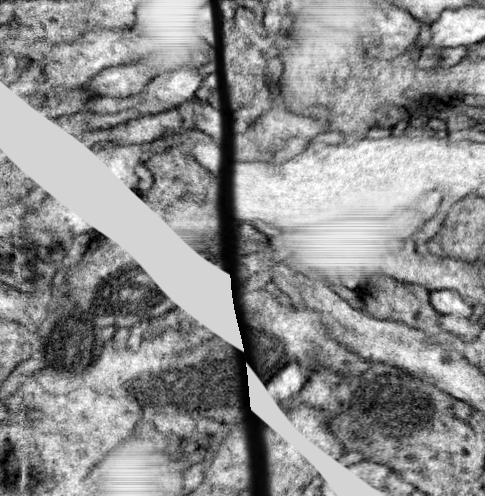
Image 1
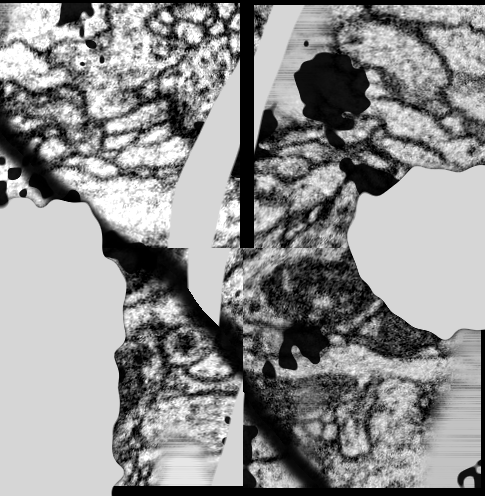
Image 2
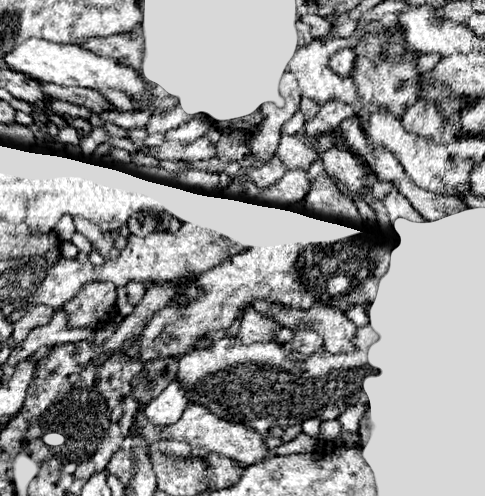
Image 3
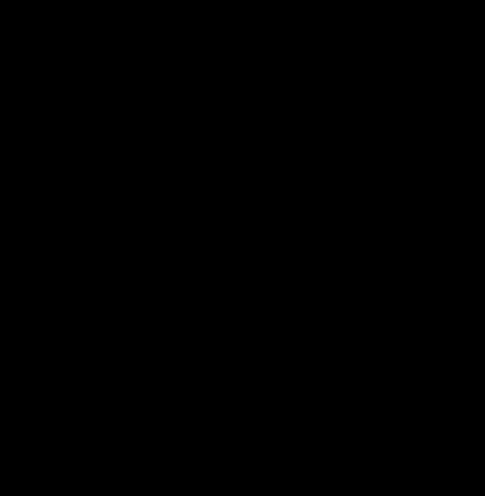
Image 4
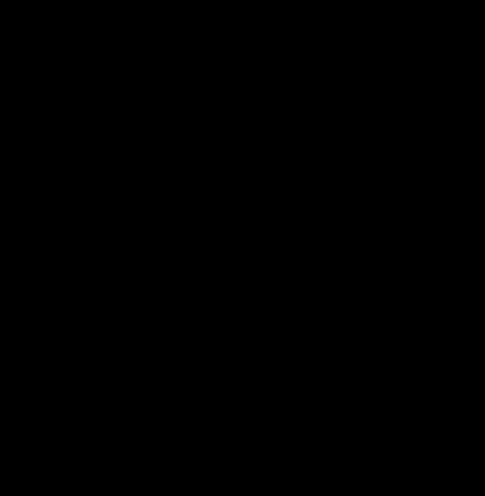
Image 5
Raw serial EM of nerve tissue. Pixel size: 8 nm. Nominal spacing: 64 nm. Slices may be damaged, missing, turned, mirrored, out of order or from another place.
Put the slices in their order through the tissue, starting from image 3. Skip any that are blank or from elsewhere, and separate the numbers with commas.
3, 2, 1

